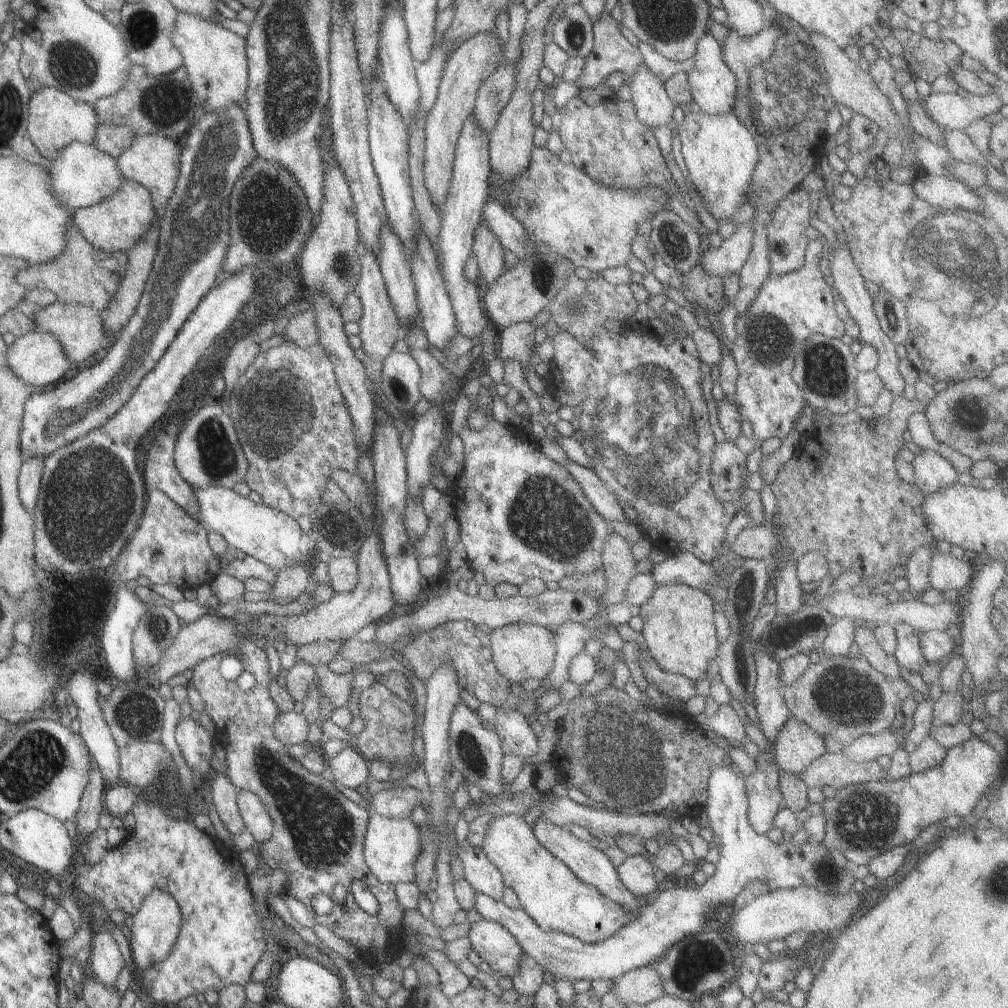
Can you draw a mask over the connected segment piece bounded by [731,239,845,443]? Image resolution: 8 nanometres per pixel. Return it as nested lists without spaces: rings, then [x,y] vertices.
[[[812,239],[802,268],[782,276],[770,271],[756,298],[735,321],[736,338],[731,345],[731,354],[739,375],[734,396],[741,415],[752,426],[752,438],[759,443],[773,436],[786,437],[794,426],[794,420],[808,406],[806,396],[791,378],[795,354],[801,351],[804,340],[814,333],[831,339],[840,339],[845,333],[844,321],[836,313],[833,287],[822,275],[818,264],[825,249],[825,242]]]

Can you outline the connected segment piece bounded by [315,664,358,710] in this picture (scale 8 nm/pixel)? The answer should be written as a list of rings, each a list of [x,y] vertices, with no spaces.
[[[327,664],[315,666],[316,676],[318,676],[319,695],[325,697],[330,703],[332,710],[347,707],[351,696],[352,680],[358,672],[353,670],[346,674],[336,674],[330,671]]]

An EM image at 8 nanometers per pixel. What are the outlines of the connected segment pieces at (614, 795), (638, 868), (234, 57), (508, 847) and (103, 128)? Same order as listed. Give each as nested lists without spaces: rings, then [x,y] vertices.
[[[608,685],[603,692],[596,694],[596,696],[582,696],[579,695],[574,698],[568,706],[568,712],[564,714],[564,717],[558,720],[555,729],[559,732],[559,740],[555,745],[554,753],[551,755],[550,764],[556,770],[557,776],[569,783],[573,788],[576,788],[588,798],[603,804],[603,809],[611,811],[612,813],[622,815],[649,815],[650,813],[665,812],[676,813],[682,816],[687,816],[687,812],[694,808],[702,808],[707,802],[707,781],[710,777],[710,772],[718,766],[729,765],[731,763],[730,756],[716,743],[710,742],[705,735],[705,732],[697,732],[696,724],[690,720],[686,724],[686,720],[676,719],[674,716],[669,716],[664,713],[663,709],[655,709],[646,702],[636,701],[632,699],[624,690],[618,690],[613,685]]]
[[[644,855],[628,856],[617,868],[622,885],[641,900],[655,892],[659,883],[656,882],[653,864]]]
[[[178,12],[169,38],[182,56],[183,68],[187,71],[199,108],[224,112],[234,104],[244,106],[248,85],[245,38],[223,28],[218,22],[191,13]]]
[[[503,815],[487,820],[483,852],[500,872],[505,887],[518,896],[521,908],[545,932],[559,931],[586,943],[596,943],[621,931],[637,915],[628,913],[607,900],[598,890],[576,876],[534,837],[532,826],[524,818]]]
[[[98,124],[92,145],[116,159],[133,140],[134,133],[129,127],[119,125]]]

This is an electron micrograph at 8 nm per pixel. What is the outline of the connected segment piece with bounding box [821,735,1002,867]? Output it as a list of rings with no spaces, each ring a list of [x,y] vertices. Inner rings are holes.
[[[974,735],[968,742],[949,748],[946,758],[934,768],[898,780],[870,781],[837,789],[834,798],[825,798],[821,804],[826,818],[822,846],[844,852],[842,856],[855,867],[868,864],[892,846],[918,840],[920,832],[930,824],[952,815],[963,818],[973,814],[980,796],[1000,779],[1001,762],[992,745]]]

